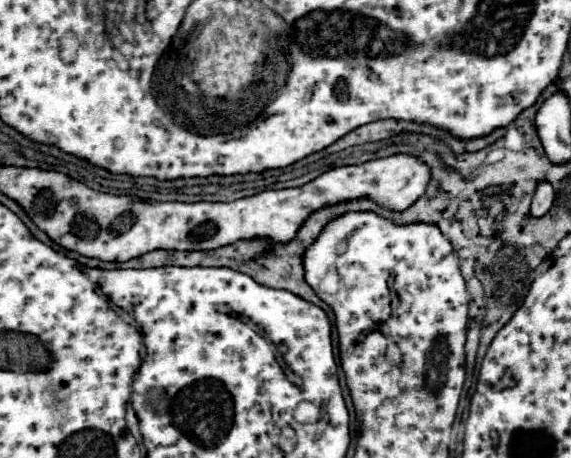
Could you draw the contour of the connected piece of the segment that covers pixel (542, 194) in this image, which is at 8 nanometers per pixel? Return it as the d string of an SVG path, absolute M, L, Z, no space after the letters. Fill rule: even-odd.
M540 182L536 186L536 192L534 192L534 198L532 198L532 208L530 208L530 214L532 216L544 216L550 206L554 202L554 190L552 190L552 184L550 182Z

